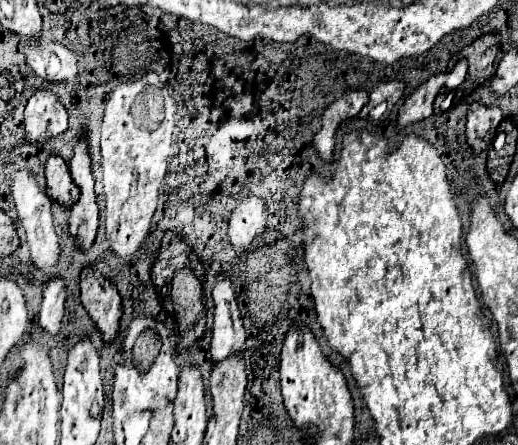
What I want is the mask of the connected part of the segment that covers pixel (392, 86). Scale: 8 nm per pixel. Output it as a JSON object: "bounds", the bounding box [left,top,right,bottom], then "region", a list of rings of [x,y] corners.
{"bounds":[368,80,404,114],"region":[[[392,80],[392,82],[380,84],[380,86],[370,94],[368,108],[374,108],[374,106],[386,102],[386,104],[388,104],[388,112],[386,112],[386,114],[390,114],[390,110],[394,108],[394,104],[400,100],[402,94],[404,94],[404,84],[402,84],[402,82]]]}

